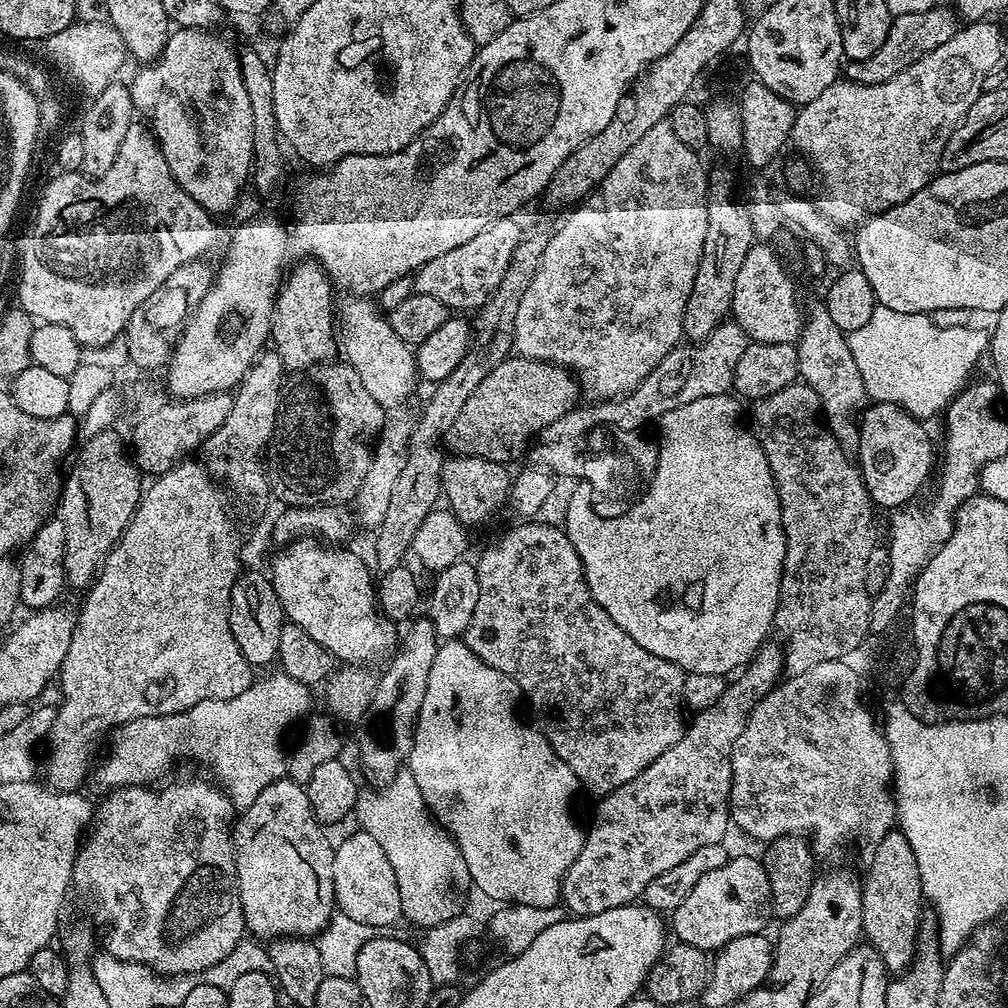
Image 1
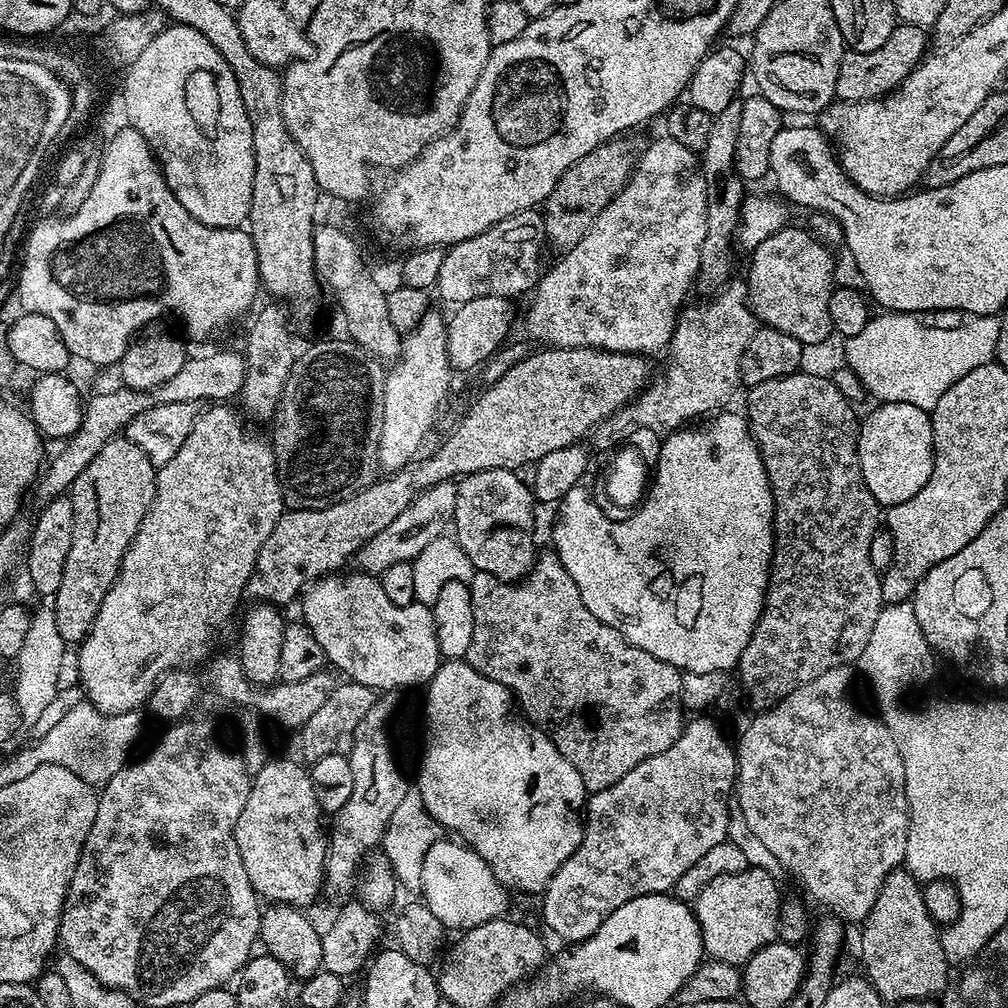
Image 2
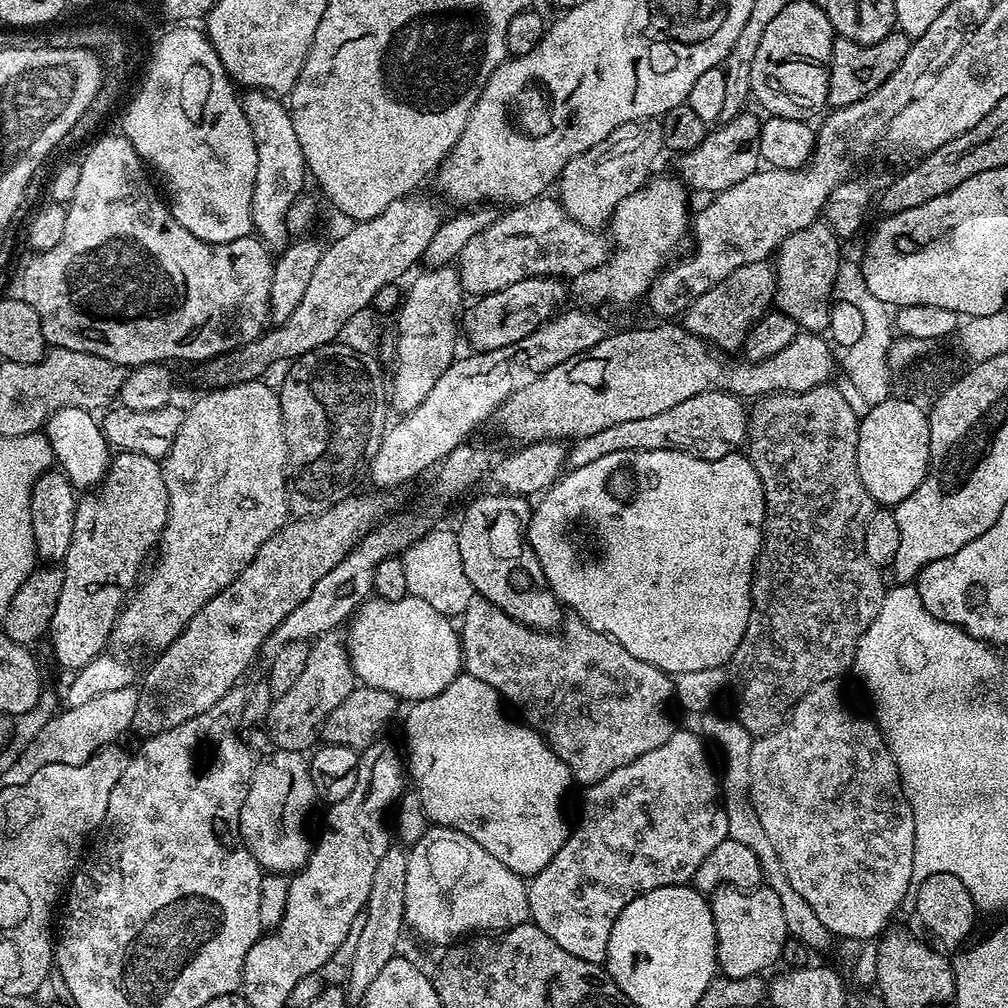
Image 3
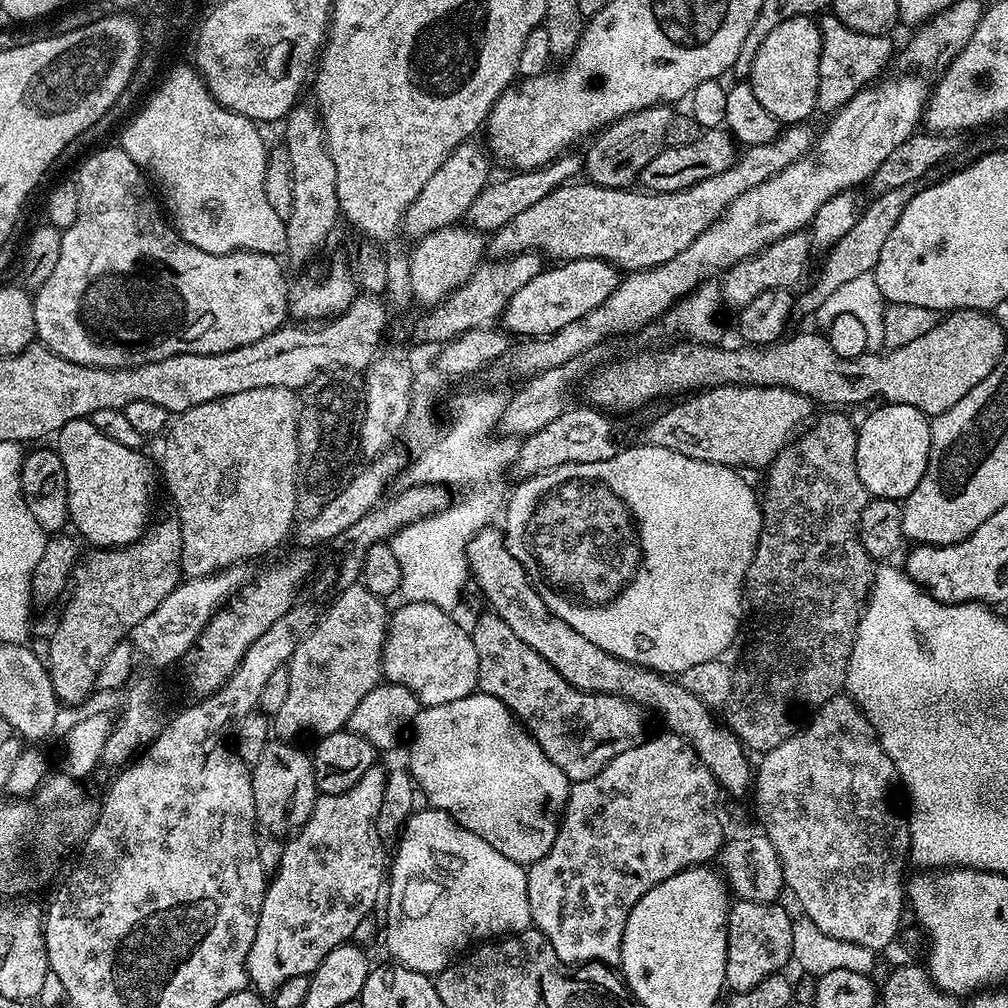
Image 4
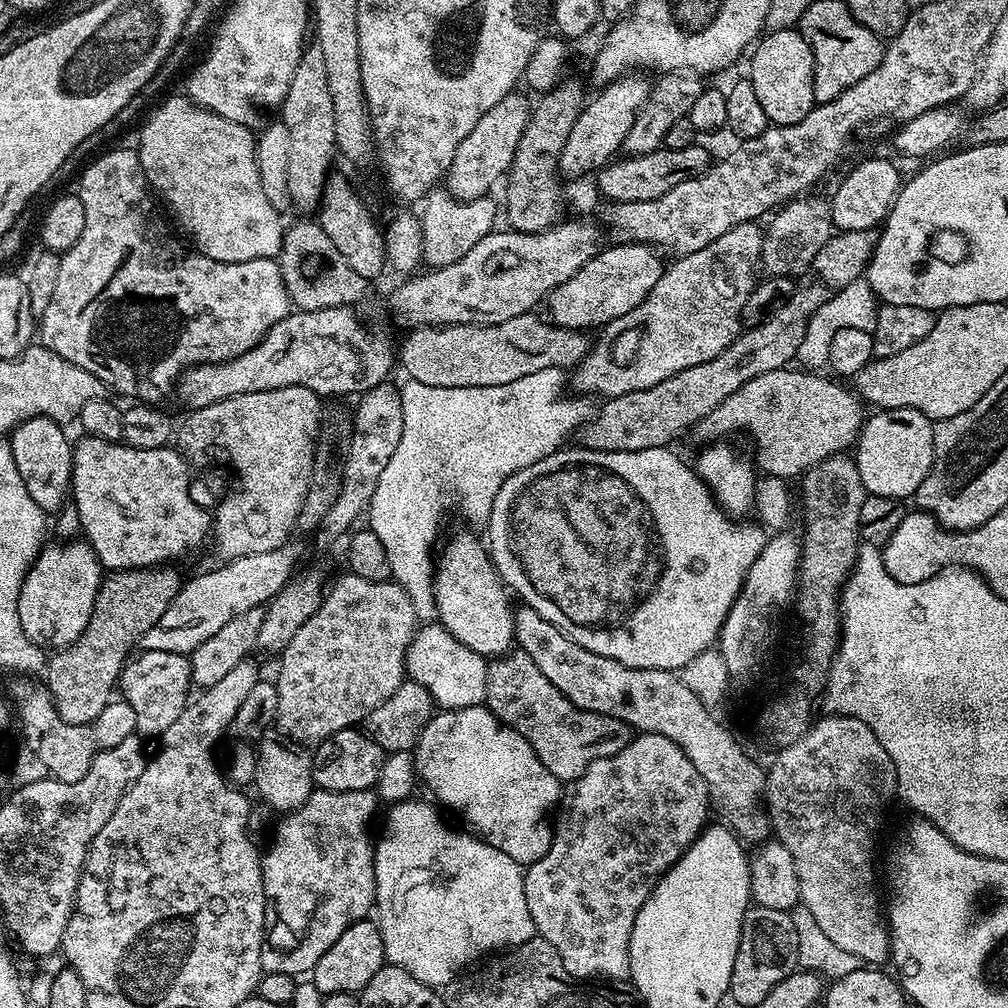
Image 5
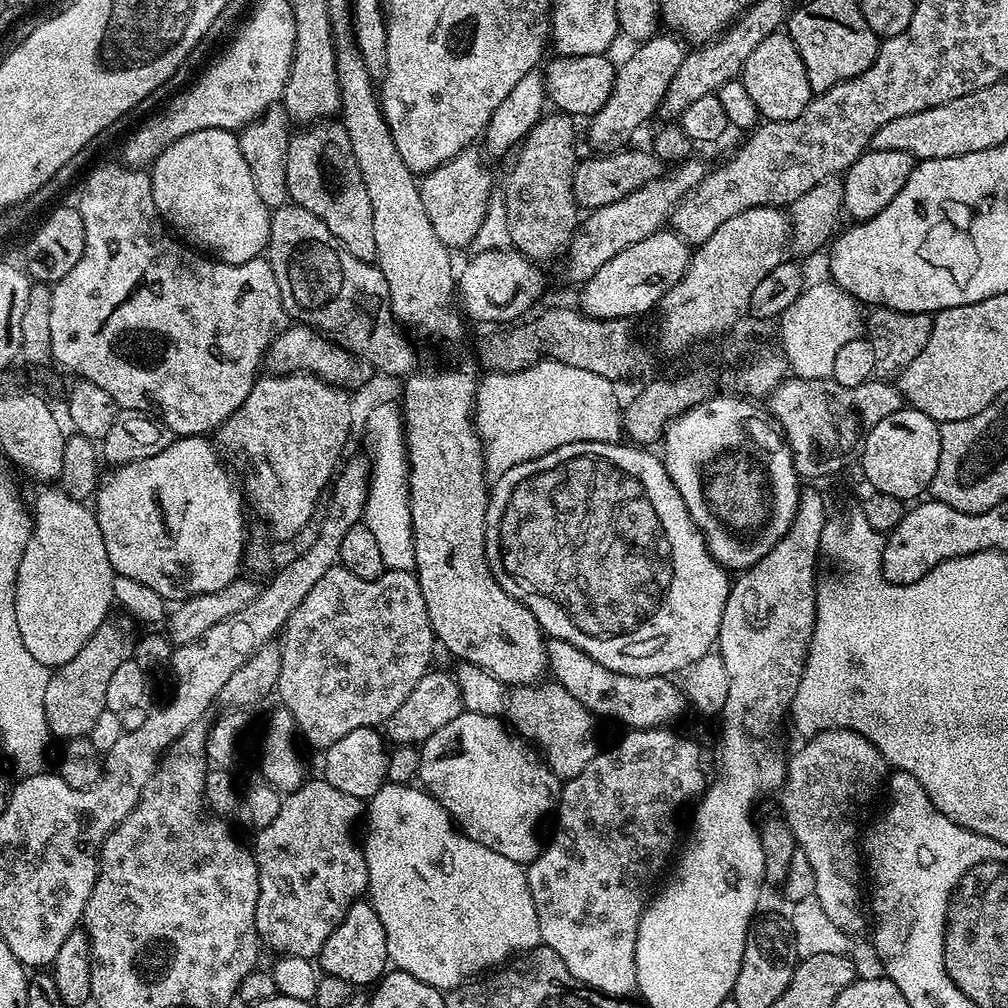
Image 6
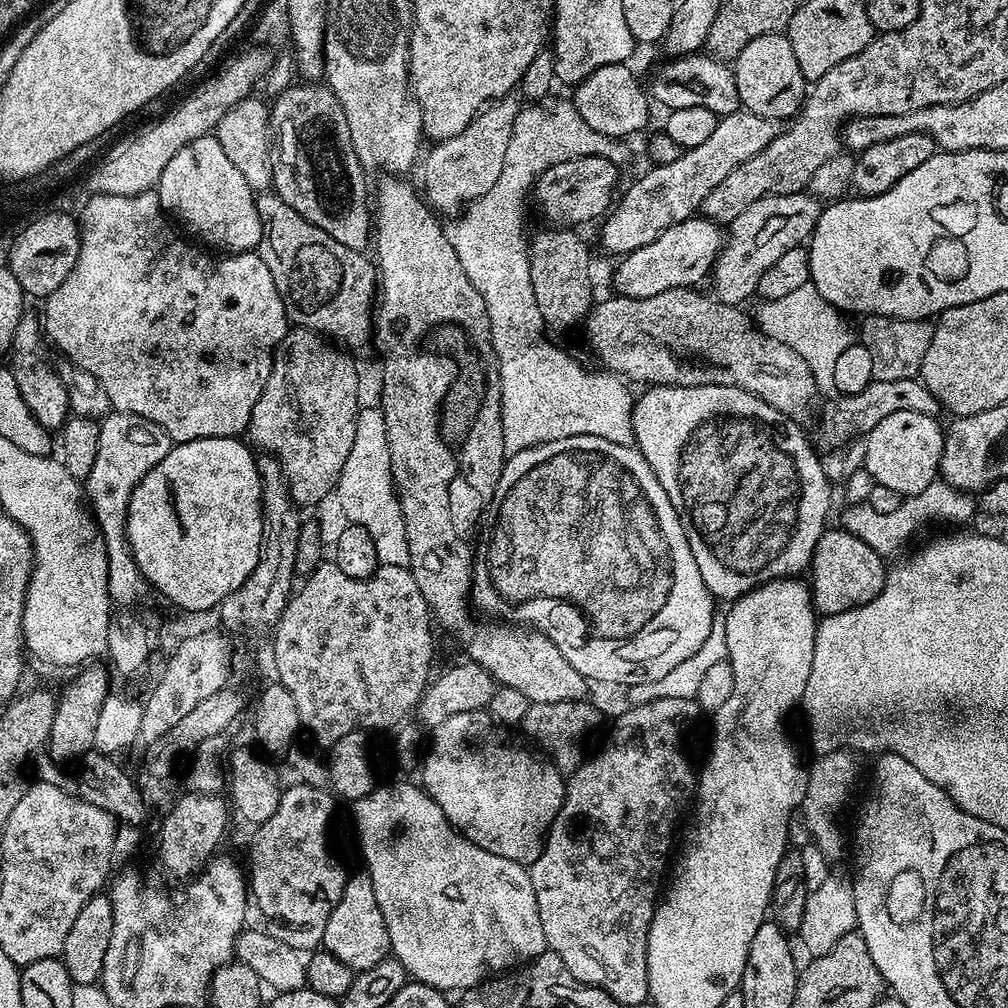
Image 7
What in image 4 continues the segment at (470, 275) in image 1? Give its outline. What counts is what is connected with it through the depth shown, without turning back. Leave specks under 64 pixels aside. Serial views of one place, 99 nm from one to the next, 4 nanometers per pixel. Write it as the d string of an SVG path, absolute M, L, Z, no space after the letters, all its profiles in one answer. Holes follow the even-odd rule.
M801 122L799 124L794 124L788 127L785 127L783 131L781 131L779 136L776 136L770 142L766 142L765 144L753 144L751 146L745 147L743 151L737 155L736 162L731 164L729 168L726 170L722 170L722 174L714 174L714 178L702 178L702 182L698 182L694 186L690 186L689 188L683 188L682 190L678 190L677 192L649 192L647 190L639 190L640 192L632 192L636 190L629 190L628 188L603 188L602 186L598 186L597 184L591 182L583 182L584 184L580 184L581 182L569 182L566 184L560 185L560 187L555 188L553 192L548 195L546 198L542 198L539 202L534 202L534 206L530 206L527 210L522 210L522 214L518 214L518 218L510 218L510 222L506 222L506 226L502 226L499 228L497 232L491 233L490 239L487 241L486 248L489 253L493 257L496 258L503 258L506 256L517 256L520 252L539 252L543 254L545 257L553 256L553 261L556 262L563 262L566 260L581 260L582 258L594 258L595 260L605 260L607 264L615 264L617 269L620 270L627 270L628 272L639 272L641 268L653 268L654 266L658 266L662 262L668 262L670 258L674 258L674 254L682 254L682 250L686 250L686 246L690 246L690 242L694 242L694 238L698 238L698 234L702 234L702 230L706 230L715 220L722 215L724 211L730 206L730 202L734 202L734 198L739 198L742 194L746 194L746 190L754 190L754 186L758 186L758 182L766 182L766 178L770 178L774 174L778 174L782 170L786 170L786 166L790 166L794 162L798 162L800 159L803 158L807 154L807 152L812 149L813 144L816 143L817 133L815 131L811 132L808 129L809 125L807 123Z

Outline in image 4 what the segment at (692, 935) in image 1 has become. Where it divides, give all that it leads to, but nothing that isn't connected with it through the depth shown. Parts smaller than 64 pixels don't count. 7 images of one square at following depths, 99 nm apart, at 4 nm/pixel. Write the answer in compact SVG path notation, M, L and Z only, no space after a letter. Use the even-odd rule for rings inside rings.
M736 900L728 909L728 949L726 950L725 985L732 992L754 990L758 982L767 976L775 976L792 960L792 922L793 917L783 908L783 903L750 902Z

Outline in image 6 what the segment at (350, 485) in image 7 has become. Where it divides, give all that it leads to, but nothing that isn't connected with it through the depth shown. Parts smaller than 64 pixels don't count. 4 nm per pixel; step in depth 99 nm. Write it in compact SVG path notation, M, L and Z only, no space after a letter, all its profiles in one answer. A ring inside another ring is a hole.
M376 404L364 420L368 431L368 448L372 477L368 480L368 497L362 523L378 542L385 569L412 572L416 567L412 545L412 518L408 501L408 454L404 446L402 412L392 404Z

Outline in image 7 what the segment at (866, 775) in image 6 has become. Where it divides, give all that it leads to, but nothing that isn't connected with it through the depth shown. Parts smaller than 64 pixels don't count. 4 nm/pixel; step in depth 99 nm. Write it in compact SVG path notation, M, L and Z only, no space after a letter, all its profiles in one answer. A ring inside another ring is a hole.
M848 750L825 752L815 757L816 761L808 768L808 785L804 801L801 802L798 812L804 815L804 824L808 827L811 843L822 850L822 854L829 862L844 852L844 836L840 833L840 824L836 819L844 808L844 803L852 796L856 788L856 779L860 776L860 768L856 765L857 757Z

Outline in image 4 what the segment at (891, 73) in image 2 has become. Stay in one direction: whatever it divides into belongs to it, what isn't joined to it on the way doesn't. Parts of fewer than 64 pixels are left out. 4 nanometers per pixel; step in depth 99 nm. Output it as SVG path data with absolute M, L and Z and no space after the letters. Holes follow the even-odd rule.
M834 14L819 17L822 50L820 51L820 81L816 107L822 113L835 114L873 82L885 75L884 67L892 60L892 36L862 34L845 26Z

